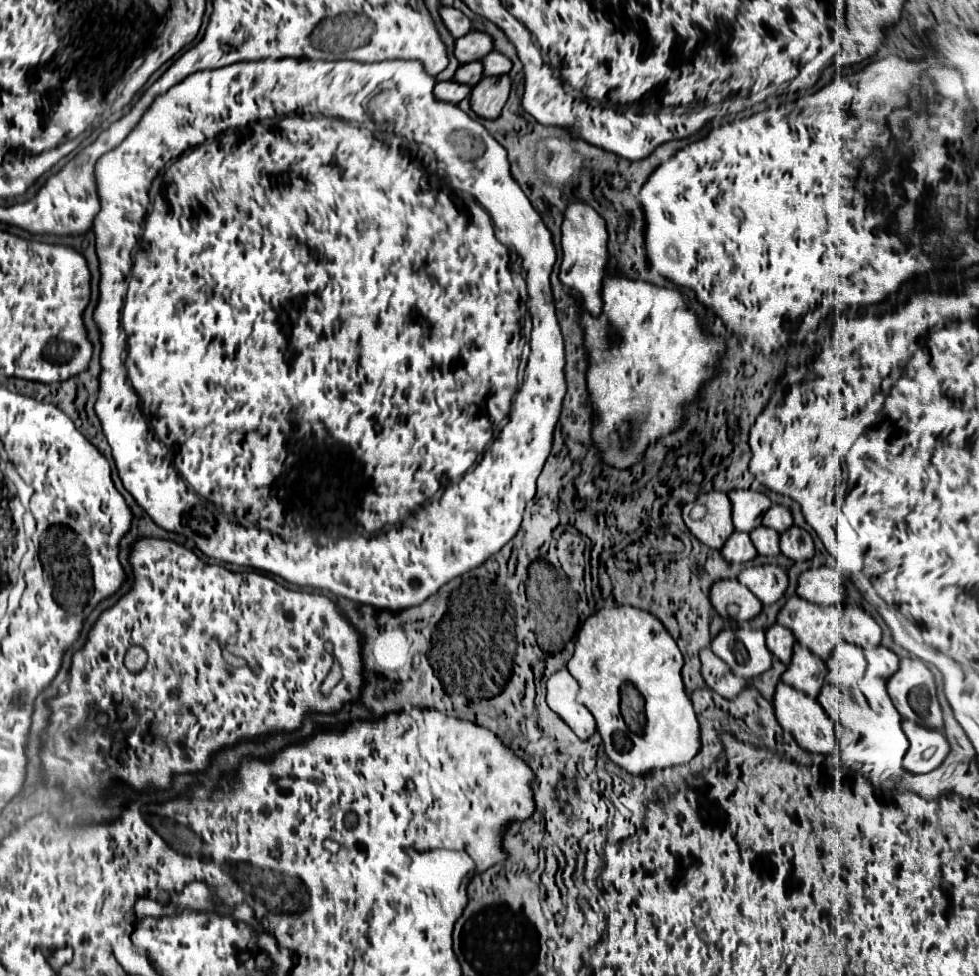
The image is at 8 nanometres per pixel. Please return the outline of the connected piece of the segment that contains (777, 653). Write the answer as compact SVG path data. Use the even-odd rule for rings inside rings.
M773 624L765 632L765 640L767 640L767 648L773 658L777 658L783 664L791 662L791 652L793 652L795 642L793 642L793 634L789 634L789 630L785 630L779 624Z

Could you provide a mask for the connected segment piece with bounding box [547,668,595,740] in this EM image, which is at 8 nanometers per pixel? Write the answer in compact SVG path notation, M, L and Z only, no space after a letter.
M561 668L547 680L547 706L581 738L595 734L595 720L591 712L577 700L579 688L567 668Z

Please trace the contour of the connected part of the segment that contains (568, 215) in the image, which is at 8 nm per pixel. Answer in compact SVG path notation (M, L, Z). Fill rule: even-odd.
M577 202L569 204L565 212L565 220L561 224L561 248L563 262L559 280L567 288L577 288L583 296L583 308L591 314L601 312L601 280L607 266L607 228L601 214L589 204Z

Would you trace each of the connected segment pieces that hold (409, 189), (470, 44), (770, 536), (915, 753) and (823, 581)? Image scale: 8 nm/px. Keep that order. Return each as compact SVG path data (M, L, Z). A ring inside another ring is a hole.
M283 58L283 60L281 60L281 62L267 62L267 64L271 64L271 66L265 66L265 62L239 62L239 64L237 64L237 66L225 66L225 70L207 70L207 72L205 72L205 70L203 70L203 72L201 72L201 74L193 74L193 76L189 76L189 78L185 78L185 82L181 82L181 84L177 84L177 86L173 86L173 90L169 90L169 92L167 92L167 94L163 94L163 96L159 96L159 98L157 98L157 100L155 100L155 102L153 102L153 106L151 106L151 108L149 108L149 110L147 110L147 112L145 112L145 118L141 118L141 122L139 122L139 124L137 124L137 126L135 126L135 130L133 130L133 132L131 132L131 134L129 134L129 136L127 136L127 138L125 138L125 140L123 140L123 142L121 142L121 144L119 144L119 146L117 146L117 148L115 148L115 150L111 150L111 152L107 152L107 154L105 154L105 156L101 156L101 158L99 158L99 162L97 162L97 190L99 190L99 198L101 198L101 212L107 212L107 214L103 214L103 216L99 216L99 214L97 214L97 218L95 218L95 224L97 224L97 226L99 226L99 232L95 232L95 236L97 236L97 256L99 256L99 262L101 262L101 284L99 284L99 304L97 304L97 308L95 308L95 322L97 322L97 326L99 326L99 330L101 330L101 342L103 342L103 350L101 350L101 368L103 368L103 370L101 370L101 378L99 378L99 382L101 382L101 384L99 384L99 396L97 396L97 402L95 402L95 412L97 412L97 416L99 416L99 420L101 420L101 426L103 426L103 434L105 434L105 436L107 436L107 442L109 442L109 446L111 446L111 450L113 450L113 460L115 460L115 466L117 466L117 472L119 472L119 478L121 478L121 480L123 480L123 486L125 486L125 490L127 490L127 492L129 492L129 494L131 494L131 496L133 496L133 498L135 498L135 500L137 500L137 504L139 504L139 506L141 506L141 508L143 508L143 510L145 510L145 512L147 512L147 514L149 514L149 516L151 516L151 520L153 520L153 522L155 522L155 524L157 524L157 526L161 526L161 528L163 528L163 530L169 530L169 532L175 532L175 534L183 534L183 536L185 536L185 538L189 538L189 540L193 540L193 542L195 542L195 546L197 546L197 548L199 548L199 550L201 550L201 552L203 552L203 554L205 554L205 556L209 556L209 558L213 558L213 560L221 560L221 562L227 562L227 564L237 564L237 566L247 566L247 568L255 568L255 570L263 570L263 572L269 572L269 574L275 574L275 576L281 576L281 578L283 578L283 580L287 580L287 582L291 582L291 584L297 584L297 586L299 586L299 587L300 587L300 588L301 588L301 587L302 587L302 588L311 588L311 589L315 589L315 590L321 590L321 591L323 591L323 590L326 590L326 591L329 591L329 592L331 592L331 593L333 593L333 594L335 594L335 595L337 595L337 596L345 596L345 598L349 598L349 600L355 600L355 602L361 602L361 604L371 604L371 606L375 606L375 608L385 608L385 610L405 610L405 608L409 608L409 606L417 606L417 604L421 604L421 602L423 602L423 600L427 600L427 598L429 598L429 596L433 596L433 594L435 594L435 592L437 592L437 590L439 590L439 588L441 588L441 586L443 586L443 584L447 584L447 582L449 582L449 580L453 580L453 578L457 578L457 576L461 576L461 574L465 574L465 572L471 572L471 570L473 570L473 568L477 568L477 566L481 566L481 564L483 564L483 562L485 562L485 560L487 560L487 558L489 558L489 556L493 556L493 554L497 554L497 552L499 552L499 550L501 550L501 548L503 548L503 546L505 546L505 544L507 544L507 542L509 542L509 540L511 540L511 538L513 538L513 536L515 536L515 532L517 532L517 530L519 530L519 524L521 524L521 518L523 518L523 510L525 510L525 504L527 504L527 502L529 502L529 500L531 500L531 498L533 498L533 496L535 496L535 480L537 480L537 476L539 476L539 474L541 474L541 468L543 468L543 464L545 464L545 460L547 460L547 456L549 456L549 452L551 452L551 442L553 442L553 430L555 430L555 424L557 424L557 418L559 418L559 414L561 414L561 402L563 402L563 396L565 396L565 374L563 374L563 366L565 366L565 352L563 352L563 336L561 336L561 328L559 328L559 322L557 322L557 318L555 318L555 306L553 306L553 294L551 294L551 288L549 288L549 274L551 274L551 268L553 268L553 264L555 264L555 246L553 246L553 242L551 242L551 232L549 232L549 230L547 230L547 228L545 228L545 224L543 224L543 220L541 220L541 216L539 216L539 214L537 214L537 210L535 210L535 208L533 208L533 206L531 206L531 202L529 202L529 198L527 198L527 196L525 196L525 192L523 192L523 190L521 190L521 188L519 188L519 184L517 184L517 182L515 182L515 180L513 180L513 176L511 176L511 170L509 170L509 160L507 160L507 150L505 150L505 148L503 148L503 146L501 146L501 144L499 144L499 142L497 142L497 140L495 140L495 138L493 138L493 136L491 136L491 134L489 134L489 132L487 132L487 130L485 130L485 128L483 128L483 124L481 124L481 122L475 122L475 120L473 120L473 118L469 118L469 116L467 116L467 114L465 114L465 112L463 112L463 110L461 110L461 108L459 108L459 106L455 106L455 104L449 104L449 102L441 102L441 100L437 100L437 98L435 98L435 96L433 96L433 94L431 94L431 82L435 82L435 78L433 78L433 76L429 76L429 74L425 74L425 70L421 70L421 62L413 62L413 60L385 60L385 62L377 62L377 64L363 64L363 62L353 62L353 60L337 60L337 62L321 62L321 60L289 60L289 58ZM385 80L395 80L395 84L398 84L398 85L397 85L397 86L398 86L398 87L397 87L397 89L398 89L398 91L399 91L399 93L400 93L400 95L399 95L399 97L403 97L403 99L406 99L406 97L407 97L407 96L409 96L409 103L408 103L408 104L407 104L407 105L406 105L406 104L404 104L404 105L405 105L405 106L404 106L404 109L402 109L402 110L401 110L401 111L399 111L399 112L397 112L397 113L396 113L396 115L395 115L395 121L394 121L394 124L393 124L393 131L394 131L394 133L395 133L395 134L393 134L393 132L387 132L387 130L383 130L383 128L379 128L379 126L377 126L377 124L375 124L375 122L363 122L363 120L367 120L367 106L365 106L365 104L367 104L367 96L371 96L371 94L373 94L373 92L375 92L375 90L377 90L377 86L379 86L379 84L381 84L381 82L385 82ZM291 112L293 112L293 114L307 114L307 112L311 112L311 114L325 114L325 116L335 116L335 118L325 118L325 116L315 116L315 118L311 118L311 120L305 120L305 118L301 118L301 116L285 116L285 118L273 118L273 116L281 116L281 114L291 114ZM263 114L269 114L269 118L273 118L273 120L265 120L265 122L251 122L251 120L261 120L261 118L263 118ZM169 160L173 160L173 164L171 164L171 166L169 166L169 168L167 168L167 170L165 170L165 172L163 172L163 174L161 174L161 178L157 178L157 174L159 174L159 172L161 172L161 170L163 170L163 168L165 168L165 164L167 164L167 162L169 162ZM447 177L448 177L448 178L449 178L449 179L450 179L450 184L452 184L452 185L453 185L453 187L455 187L455 188L456 188L456 189L457 189L457 191L458 191L458 193L461 193L461 192L466 192L466 193L468 193L468 194L469 194L469 195L471 195L471 196L472 196L472 197L473 197L473 198L463 198L463 201L464 201L464 202L465 202L465 204L466 204L466 206L467 206L467 207L468 207L468 208L461 208L461 206L459 206L459 204L457 204L457 202L455 202L455 198L453 198L453 192L451 192L451 188L449 188L449 186L447 186L447 184L449 184L449 182L441 182L441 180L447 180ZM155 178L157 178L157 182L155 182L155 186L153 186L153 202L151 202L151 206L153 206L153 208L151 208L151 212L149 212L149 216L147 216L147 206L149 206L149 190L151 190L151 184L153 184L153 180L155 180ZM145 218L147 218L147 224L145 224L145 232L143 232L143 236L141 236L141 242L139 242L139 244L137 244L137 242L138 242L138 240L139 240L139 234L141 234L141 226L143 226L143 222L145 222ZM523 336L528 336L528 338L529 338L529 339L530 339L530 341L529 341L529 344L530 344L530 348L531 348L531 351L530 351L530 354L529 354L529 357L528 357L528 362L527 362L527 366L525 366L525 371L524 371L524 376L523 376L523 384L521 384L521 386L519 386L519 392L517 392L517 368L519 368L519 358L521 358L521 350L523 350L523 344L525 344L525 342L523 342ZM125 348L127 348L127 358L125 358L125 364L123 364L123 358L121 358L121 354L123 354L123 350L125 350ZM471 370L473 370L473 372L477 372L477 378L473 378L473 380L471 380L471 378L467 378L467 376L469 376L469 374L471 374ZM507 414L509 414L509 422L507 422L507 426L505 426L505 428L503 428L503 430L501 430L501 434L499 434L499 436L497 436L497 438L495 438L495 440L493 440L493 436L495 436L495 432L494 432L494 431L495 431L495 430L497 430L497 426L499 426L499 424L501 424L501 422L503 422L503 420L505 420L505 418L507 418ZM155 438L159 438L159 440L161 440L161 442L165 442L165 444L167 444L167 450L169 450L169 448L173 448L173 446L175 446L175 444L177 444L177 448L179 448L179 452L177 452L177 454L173 454L173 458L171 458L171 456L169 456L169 460L171 460L171 462L167 462L167 450L165 450L165 444L159 444L159 440L155 440Z
M471 30L465 36L461 36L461 38L455 40L453 54L459 60L459 64L467 64L467 62L481 60L491 50L493 50L493 44L489 42L489 36L485 32Z
M759 526L749 534L757 554L761 556L777 556L779 554L779 534L765 526Z
M903 722L901 728L909 740L909 750L903 758L903 768L907 772L931 772L945 760L945 754L949 754L949 746L945 746L945 738L941 738L941 732L925 730L915 722Z
M829 566L807 570L799 576L797 596L813 604L841 606L847 596L845 578L839 570Z

